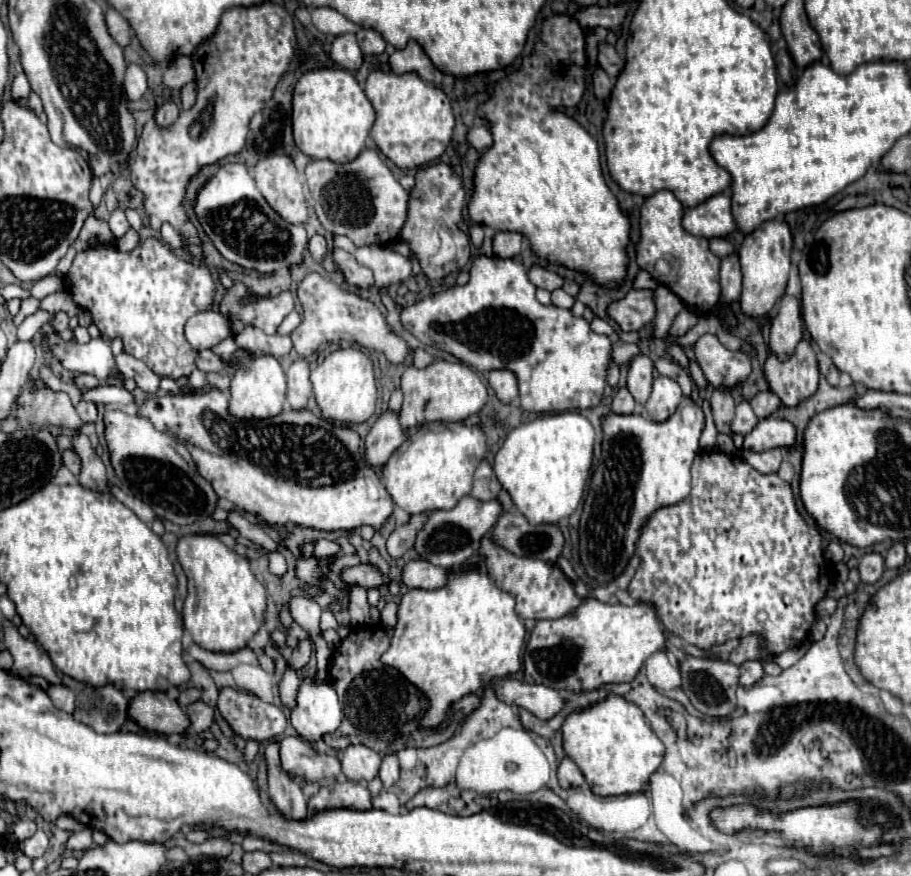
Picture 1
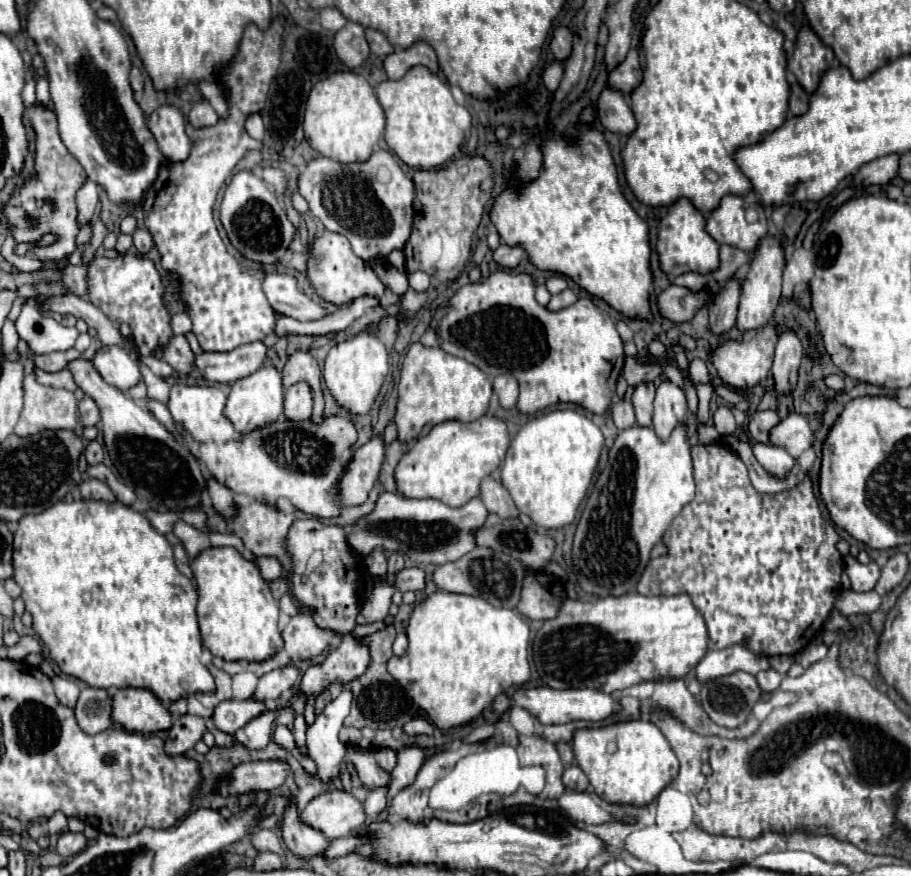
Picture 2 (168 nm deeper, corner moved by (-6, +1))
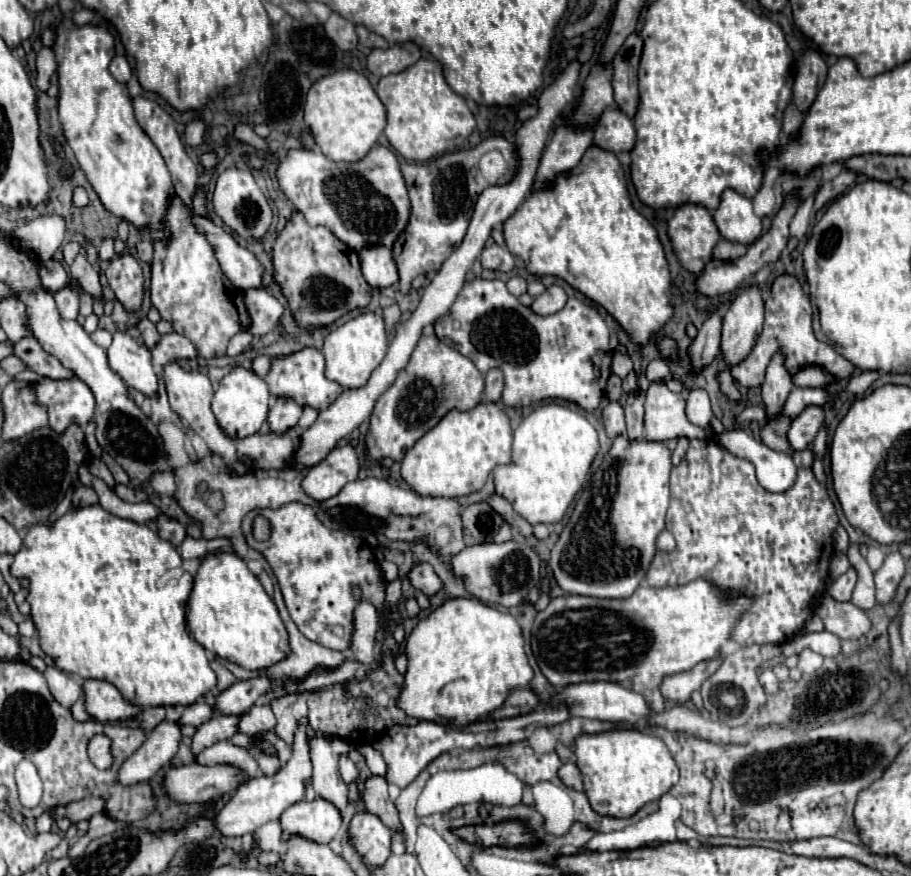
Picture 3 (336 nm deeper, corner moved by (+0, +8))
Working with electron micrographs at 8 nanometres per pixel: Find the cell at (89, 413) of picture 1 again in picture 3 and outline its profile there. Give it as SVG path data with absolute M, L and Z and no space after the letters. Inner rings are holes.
M42 378L36 384L38 402L48 406L50 428L62 432L68 424L86 426L94 416L94 396L82 380Z

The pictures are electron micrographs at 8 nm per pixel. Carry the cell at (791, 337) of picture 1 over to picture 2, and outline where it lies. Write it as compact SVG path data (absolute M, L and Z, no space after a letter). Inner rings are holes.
M784 331L776 345L776 357L772 365L774 389L780 395L790 395L798 383L798 367L804 357L804 347L794 331Z

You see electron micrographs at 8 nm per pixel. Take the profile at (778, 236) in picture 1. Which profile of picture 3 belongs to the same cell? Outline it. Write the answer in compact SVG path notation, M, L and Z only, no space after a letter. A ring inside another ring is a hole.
M750 286L734 298L724 316L720 348L728 366L738 364L738 360L744 360L750 354L762 330L762 322L764 322L762 290L758 286Z

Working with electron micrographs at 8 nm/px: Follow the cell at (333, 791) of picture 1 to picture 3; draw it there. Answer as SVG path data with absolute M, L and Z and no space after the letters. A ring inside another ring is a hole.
M316 798L312 802L300 800L292 804L288 810L284 810L280 822L282 822L284 840L292 834L300 834L314 842L328 844L340 830L342 816L332 802L324 798Z

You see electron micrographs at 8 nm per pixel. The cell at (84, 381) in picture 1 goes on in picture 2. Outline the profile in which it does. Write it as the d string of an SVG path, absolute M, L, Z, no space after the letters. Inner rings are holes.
M34 369L34 375L36 375L36 381L42 383L42 385L64 387L64 389L68 389L68 391L74 391L74 389L76 389L76 383L74 383L72 373L70 373L68 369L58 371L58 373L48 373L48 371L42 371L42 369Z

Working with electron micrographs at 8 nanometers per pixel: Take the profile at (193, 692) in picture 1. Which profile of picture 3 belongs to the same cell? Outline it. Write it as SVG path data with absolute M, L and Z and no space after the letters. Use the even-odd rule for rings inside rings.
M164 706L158 708L144 708L142 710L142 730L150 732L152 726L158 726L165 719L166 710Z

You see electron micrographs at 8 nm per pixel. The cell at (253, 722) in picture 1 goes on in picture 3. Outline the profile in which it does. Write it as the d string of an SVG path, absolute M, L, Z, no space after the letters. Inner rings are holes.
M196 700L194 704L186 706L184 716L180 718L182 724L192 724L192 726L202 726L204 722L208 722L214 716L214 706L206 704L204 700Z

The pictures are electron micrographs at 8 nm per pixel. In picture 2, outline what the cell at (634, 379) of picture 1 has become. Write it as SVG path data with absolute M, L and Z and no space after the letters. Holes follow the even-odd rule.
M642 383L634 389L632 405L636 411L636 425L650 427L652 425L652 401L654 401L656 387L652 383Z

